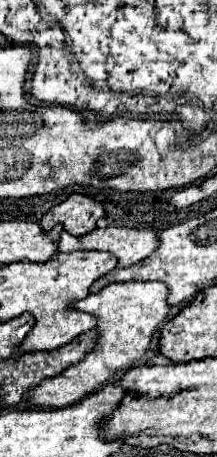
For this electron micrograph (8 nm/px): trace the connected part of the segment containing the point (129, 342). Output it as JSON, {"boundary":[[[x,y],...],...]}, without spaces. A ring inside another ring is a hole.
{"boundary":[[[119,282],[109,284],[97,294],[89,294],[83,300],[71,304],[73,310],[93,314],[97,318],[97,344],[91,348],[83,360],[69,366],[55,378],[39,382],[35,388],[25,392],[25,400],[31,406],[43,408],[63,408],[75,404],[89,396],[99,386],[107,384],[113,374],[125,372],[137,366],[137,360],[145,358],[151,346],[153,332],[163,324],[171,306],[167,304],[167,286],[163,282]]]}

